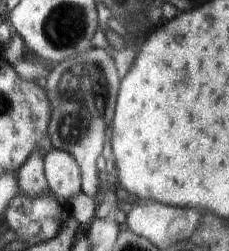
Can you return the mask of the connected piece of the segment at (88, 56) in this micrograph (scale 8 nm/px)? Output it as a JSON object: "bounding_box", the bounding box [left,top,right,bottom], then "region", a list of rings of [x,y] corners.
{"bounding_box":[45,47,119,197],"region":[[[96,47],[52,66],[46,77],[45,90],[52,106],[48,130],[52,148],[65,150],[77,159],[82,167],[82,190],[94,197],[98,192],[96,162],[102,154],[104,128],[113,119],[119,91],[117,68],[110,54]]]}

